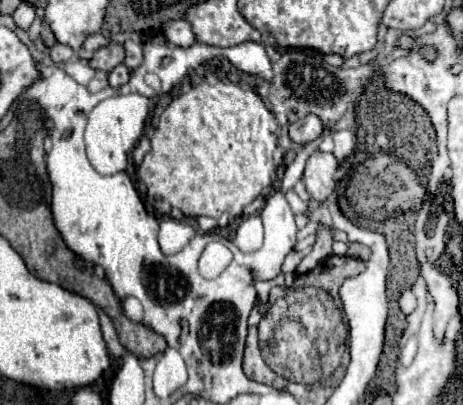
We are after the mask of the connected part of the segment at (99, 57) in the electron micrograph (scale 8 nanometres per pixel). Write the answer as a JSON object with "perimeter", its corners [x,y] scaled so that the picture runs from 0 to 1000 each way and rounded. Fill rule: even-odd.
{"perimeter":[[[242,104],[242,109],[203,128],[203,143],[194,148],[194,163],[207,168],[207,173],[238,178],[242,168],[251,168],[263,153],[268,153],[268,114]]]}

